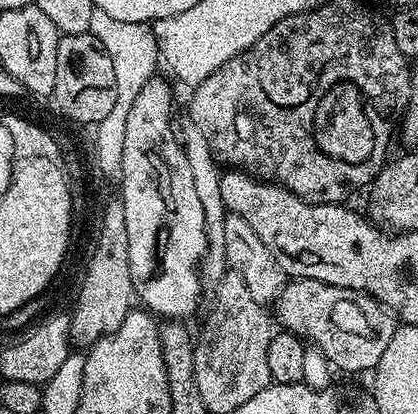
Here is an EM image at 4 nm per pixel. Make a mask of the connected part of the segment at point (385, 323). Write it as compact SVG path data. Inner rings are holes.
M297 277L285 284L284 290L276 296L274 317L281 330L307 339L322 351L322 355L326 355L333 370L340 372L341 369L344 373L375 370L390 339L394 339L398 324L396 314L369 293L334 287L309 277Z

